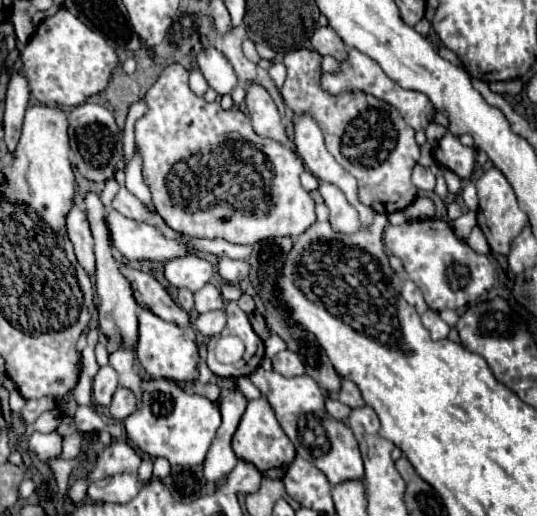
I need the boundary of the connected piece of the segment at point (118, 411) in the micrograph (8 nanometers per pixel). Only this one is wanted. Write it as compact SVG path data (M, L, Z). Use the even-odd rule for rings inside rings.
M117 388L117 392L113 394L113 400L111 400L111 406L109 406L109 412L115 420L123 422L127 416L131 416L133 412L137 410L135 406L135 396L131 390L127 388Z

